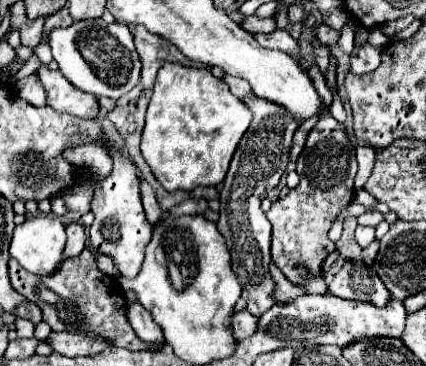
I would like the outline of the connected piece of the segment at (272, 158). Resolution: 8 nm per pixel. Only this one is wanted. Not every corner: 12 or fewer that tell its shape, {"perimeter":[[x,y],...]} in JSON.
{"perimeter":[[255,94],[219,198],[247,310],[275,304],[271,224],[259,210],[301,122]]}

